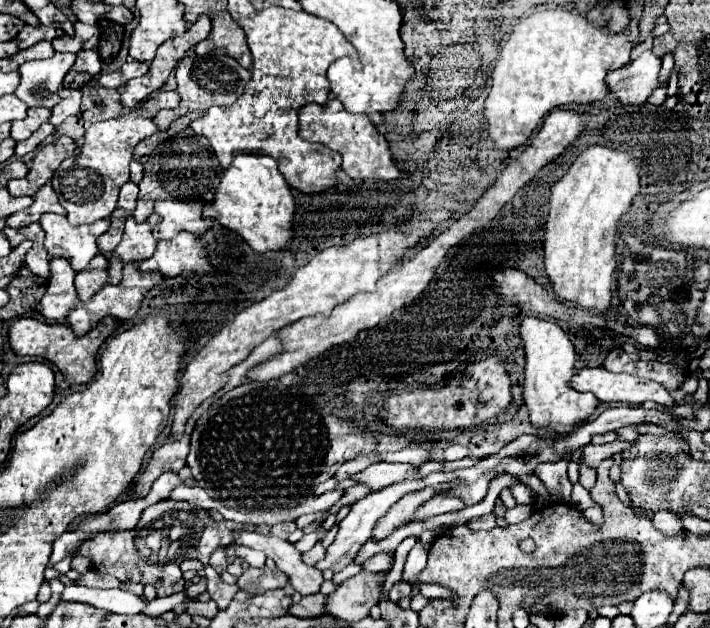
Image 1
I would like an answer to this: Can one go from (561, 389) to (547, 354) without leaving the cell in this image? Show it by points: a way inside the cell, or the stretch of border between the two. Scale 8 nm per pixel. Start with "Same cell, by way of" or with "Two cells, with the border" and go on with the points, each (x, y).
Same cell, by way of (549, 372)

